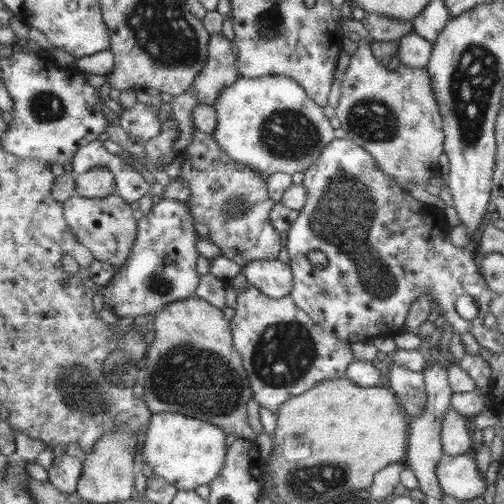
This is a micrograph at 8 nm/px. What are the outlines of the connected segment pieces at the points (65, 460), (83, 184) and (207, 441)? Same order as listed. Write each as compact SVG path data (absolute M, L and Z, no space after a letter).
M67 454L58 456L47 472L48 481L53 483L59 492L75 493L81 474L83 474L83 458Z
M95 167L90 172L75 176L77 194L84 198L105 198L115 194L116 177L107 167Z
M173 412L154 413L151 426L139 445L139 453L153 472L167 479L179 490L195 490L195 486L211 483L225 464L225 434L219 426L195 417Z

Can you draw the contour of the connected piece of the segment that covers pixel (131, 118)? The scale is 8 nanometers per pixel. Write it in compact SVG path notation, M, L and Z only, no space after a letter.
M138 101L129 110L121 112L119 125L133 143L145 146L153 138L159 137L163 130L157 118L157 111L148 103Z

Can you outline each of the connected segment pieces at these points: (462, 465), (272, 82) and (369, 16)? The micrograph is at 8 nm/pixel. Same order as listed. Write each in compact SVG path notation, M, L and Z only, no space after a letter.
M473 451L457 456L443 453L435 467L435 476L442 494L457 500L483 497L485 479L479 473Z
M263 75L259 78L245 78L239 76L238 80L235 80L235 83L231 84L228 88L225 88L225 90L217 96L217 100L215 100L215 104L213 104L212 108L215 110L216 114L216 128L215 131L210 133L212 138L218 142L218 145L222 148L223 152L232 160L249 166L249 168L264 177L274 173L282 173L289 176L295 172L303 173L306 168L319 157L321 150L323 150L328 143L331 143L331 140L336 138L334 136L333 124L328 121L325 114L322 112L322 108L307 97L305 91L294 80L283 75Z
M377 12L364 13L361 21L373 41L398 40L413 31L411 21L391 19Z

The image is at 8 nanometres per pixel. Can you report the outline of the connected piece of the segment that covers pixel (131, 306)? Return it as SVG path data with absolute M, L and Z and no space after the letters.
M162 199L151 210L139 220L139 234L135 251L121 267L121 270L114 274L111 280L101 287L103 304L111 307L111 311L121 318L124 316L155 316L167 304L183 300L195 295L197 286L197 274L195 274L195 262L197 252L195 251L195 228L193 228L195 216L191 212L189 204L175 199Z

